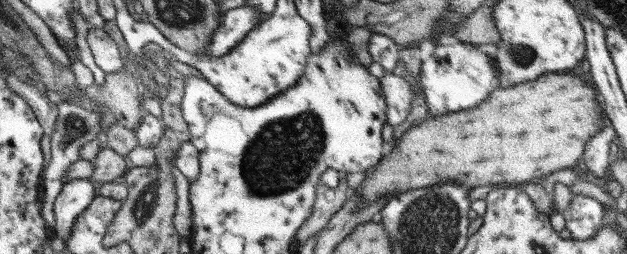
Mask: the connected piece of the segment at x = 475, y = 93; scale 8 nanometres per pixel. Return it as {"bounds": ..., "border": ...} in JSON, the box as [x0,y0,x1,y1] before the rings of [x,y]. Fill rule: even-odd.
{"bounds":[420,41,498,116],"border":[[[461,41],[435,47],[434,52],[422,62],[420,81],[431,116],[477,107],[491,97],[492,90],[498,85],[497,68],[488,50]]]}

